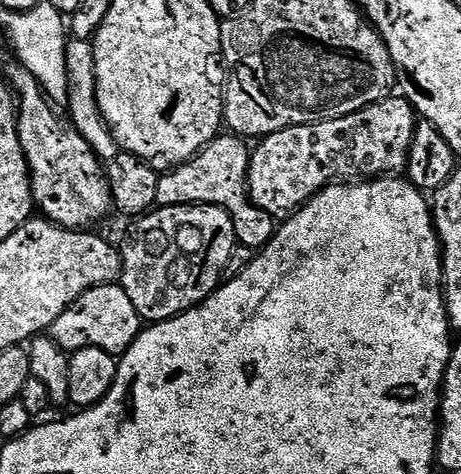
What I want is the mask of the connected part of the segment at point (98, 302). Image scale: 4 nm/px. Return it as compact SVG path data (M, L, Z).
M121 285L92 287L50 326L48 335L62 351L73 353L85 347L104 349L108 354L118 357L134 343L134 338L143 330L144 320L136 313L136 305L128 301Z

